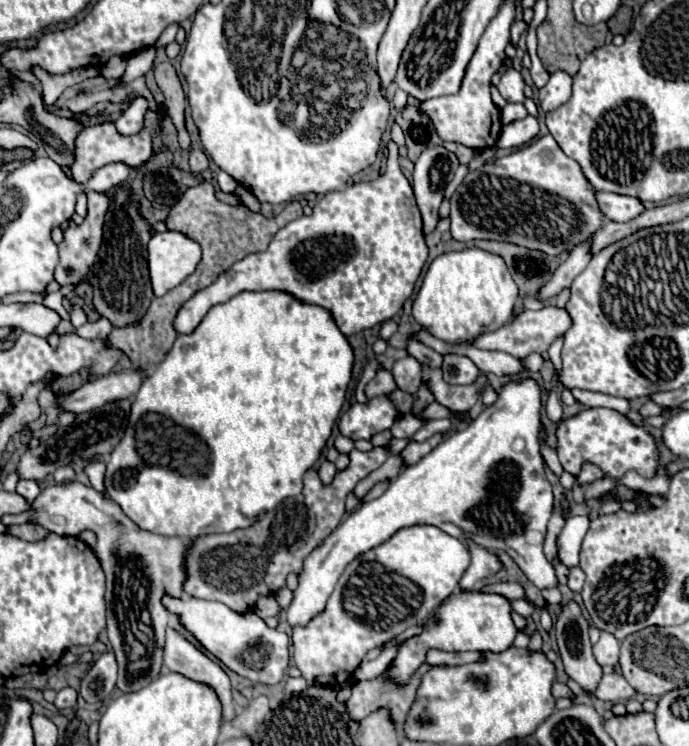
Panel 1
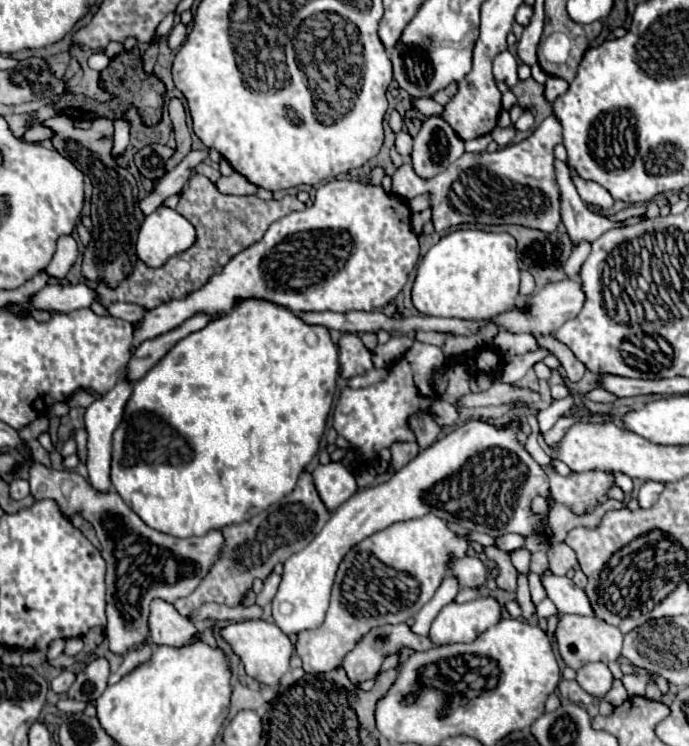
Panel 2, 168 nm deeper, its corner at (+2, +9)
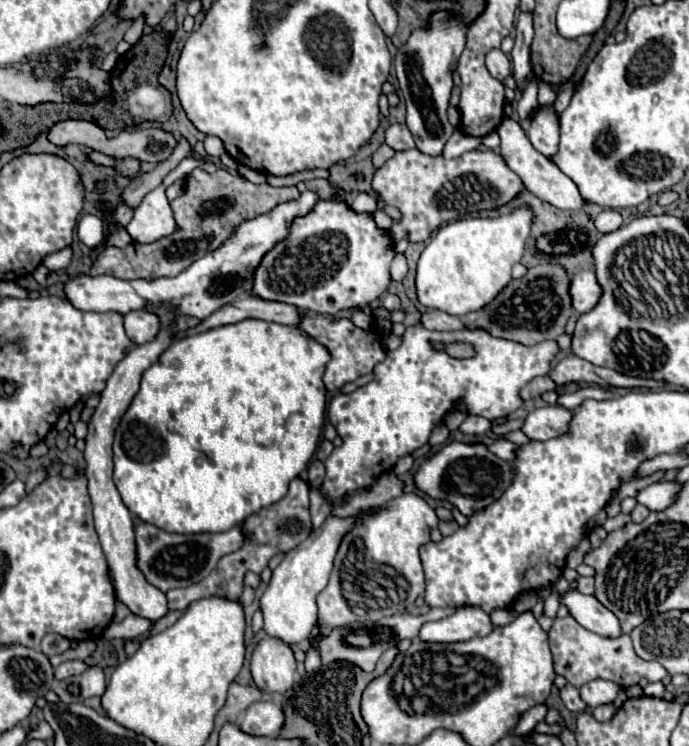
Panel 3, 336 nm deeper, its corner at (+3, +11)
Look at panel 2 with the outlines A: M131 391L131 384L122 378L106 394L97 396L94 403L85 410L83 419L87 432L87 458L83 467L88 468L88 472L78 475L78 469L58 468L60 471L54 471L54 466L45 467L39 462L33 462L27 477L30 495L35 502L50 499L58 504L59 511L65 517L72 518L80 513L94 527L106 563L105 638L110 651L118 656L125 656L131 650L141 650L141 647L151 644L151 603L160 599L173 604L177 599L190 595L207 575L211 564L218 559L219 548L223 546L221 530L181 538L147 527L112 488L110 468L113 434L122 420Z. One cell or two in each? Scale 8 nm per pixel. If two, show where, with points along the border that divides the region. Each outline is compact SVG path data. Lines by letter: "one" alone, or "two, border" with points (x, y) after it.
A: two, border (85, 474), (86, 478), (96, 489), (107, 490), (113, 488)

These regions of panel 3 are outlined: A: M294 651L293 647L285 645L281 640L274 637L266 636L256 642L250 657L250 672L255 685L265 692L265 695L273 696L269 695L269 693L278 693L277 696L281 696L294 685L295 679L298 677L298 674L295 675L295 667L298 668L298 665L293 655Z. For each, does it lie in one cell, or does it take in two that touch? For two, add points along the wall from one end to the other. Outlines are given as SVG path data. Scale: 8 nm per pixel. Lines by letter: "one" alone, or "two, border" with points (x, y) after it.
A: one

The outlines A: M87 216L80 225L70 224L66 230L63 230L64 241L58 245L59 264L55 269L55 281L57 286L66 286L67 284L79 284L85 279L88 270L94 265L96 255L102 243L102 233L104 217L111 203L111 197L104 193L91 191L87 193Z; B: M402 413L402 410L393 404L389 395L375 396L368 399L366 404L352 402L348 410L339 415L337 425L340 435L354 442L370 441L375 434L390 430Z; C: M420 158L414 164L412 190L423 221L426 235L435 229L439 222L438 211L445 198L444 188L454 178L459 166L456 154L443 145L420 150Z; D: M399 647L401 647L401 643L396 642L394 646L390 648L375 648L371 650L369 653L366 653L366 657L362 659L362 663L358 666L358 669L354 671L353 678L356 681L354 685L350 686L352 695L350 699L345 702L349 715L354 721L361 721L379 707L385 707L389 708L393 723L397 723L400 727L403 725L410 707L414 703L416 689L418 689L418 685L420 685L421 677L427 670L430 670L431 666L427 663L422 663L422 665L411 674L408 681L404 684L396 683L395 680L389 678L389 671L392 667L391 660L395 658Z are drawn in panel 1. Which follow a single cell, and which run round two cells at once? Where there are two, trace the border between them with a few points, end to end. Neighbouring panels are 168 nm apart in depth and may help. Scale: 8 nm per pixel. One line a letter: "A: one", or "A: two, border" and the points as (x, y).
A: one
B: one
C: one
D: two, border (390, 665), (371, 679), (356, 680)

